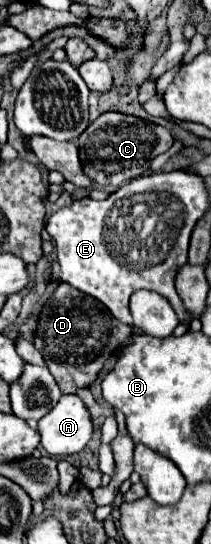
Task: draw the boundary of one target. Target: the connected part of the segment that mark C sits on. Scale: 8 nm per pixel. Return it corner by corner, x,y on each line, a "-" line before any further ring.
105,112
77,138
83,172
97,182
99,188
123,186
133,178
145,176
149,172
151,160
167,152
173,146
175,138
165,126
147,122
137,116
121,112

